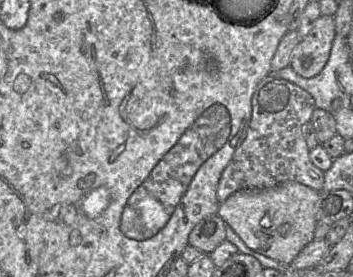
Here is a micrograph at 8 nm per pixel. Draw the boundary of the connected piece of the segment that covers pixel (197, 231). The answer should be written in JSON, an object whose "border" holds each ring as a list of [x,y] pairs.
{"border":[[[217,213],[207,216],[199,221],[189,234],[189,245],[210,254],[226,239],[225,224]]]}

